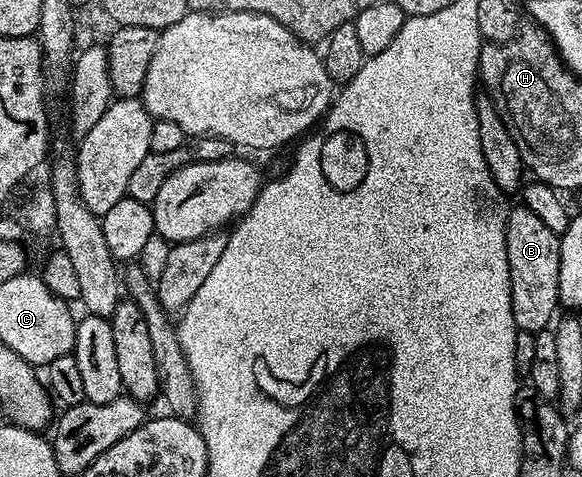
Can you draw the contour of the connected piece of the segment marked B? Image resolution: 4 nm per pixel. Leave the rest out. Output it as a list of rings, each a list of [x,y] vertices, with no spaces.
[[[527,206],[510,210],[505,223],[507,233],[507,265],[511,277],[511,305],[518,331],[544,331],[554,322],[559,311],[559,249],[561,236],[547,228]]]

